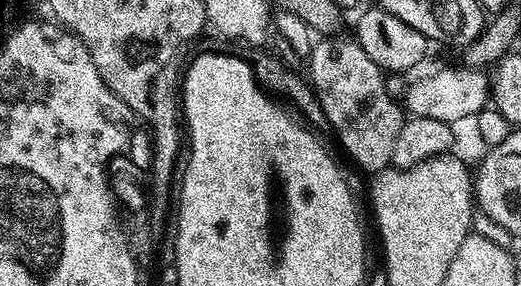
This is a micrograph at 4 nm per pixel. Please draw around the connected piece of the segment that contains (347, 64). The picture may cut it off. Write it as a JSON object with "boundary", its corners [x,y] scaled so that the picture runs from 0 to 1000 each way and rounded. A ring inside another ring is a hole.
{"boundary":[[[624,126],[603,157],[601,192],[591,203],[591,269],[601,294],[601,315],[616,357],[624,395],[624,423],[643,465],[655,479],[655,510],[706,601],[737,594],[750,570],[750,517],[758,517],[758,476],[766,469],[766,448],[779,420],[781,399],[772,360],[750,339],[739,304],[741,262],[697,182],[697,168],[676,129]]]}

